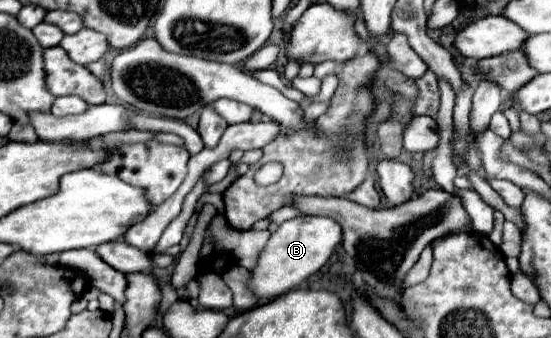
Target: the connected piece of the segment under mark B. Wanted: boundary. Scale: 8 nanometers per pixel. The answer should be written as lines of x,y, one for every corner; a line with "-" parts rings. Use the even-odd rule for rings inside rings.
303,215
285,221
283,225
277,227
275,233
271,233
267,245
263,247
263,253
259,253
257,265
251,269
251,277
247,283
251,293
259,299
269,299
269,297
279,297
289,289
297,287
327,263
341,237
343,235
339,223
329,217

